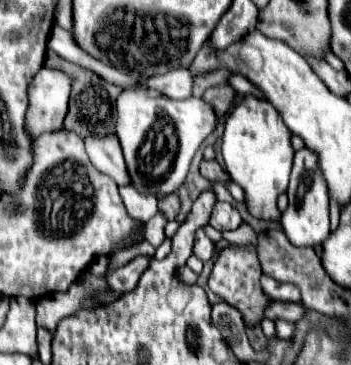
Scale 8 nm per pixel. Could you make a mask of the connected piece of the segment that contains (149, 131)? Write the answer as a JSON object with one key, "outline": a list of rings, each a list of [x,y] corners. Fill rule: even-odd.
{"outline":[[[127,88],[117,98],[117,138],[129,166],[131,186],[141,194],[167,196],[173,194],[189,172],[189,164],[201,146],[201,142],[217,128],[217,114],[211,104],[205,104],[203,98],[171,100],[159,92],[145,88]],[[167,116],[173,124],[173,142],[159,144],[153,136],[153,124]]]}

